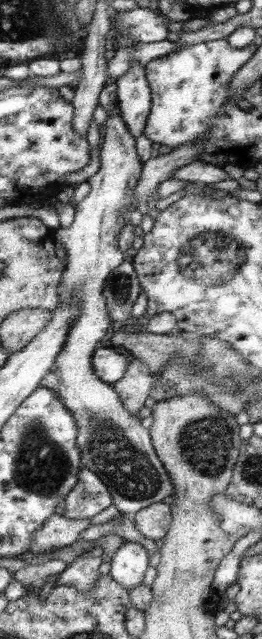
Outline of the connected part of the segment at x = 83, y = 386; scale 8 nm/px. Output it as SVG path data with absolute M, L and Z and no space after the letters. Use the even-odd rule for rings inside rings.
M115 83L106 85L98 97L98 103L108 112L108 118L103 126L105 137L99 146L101 166L87 180L91 184L91 192L75 205L73 223L55 230L54 241L57 239L61 243L68 261L64 264L62 282L58 287L60 303L76 297L80 310L69 326L60 356L55 359L51 371L45 373L41 386L54 390L73 415L77 427L76 446L80 449L83 467L94 471L105 483L113 505L120 513L132 516L151 503L163 502L166 497L173 498L175 487L152 446L149 429L143 427L138 416L125 409L112 385L101 381L91 365L94 351L102 345L101 341L107 337L111 325L115 325L106 306L104 283L124 260L124 251L118 244L122 221L126 217L124 207L132 205L143 216L149 209L146 201L135 199L132 203L132 193L144 163L137 154L136 139L128 132L120 116L116 90Z

